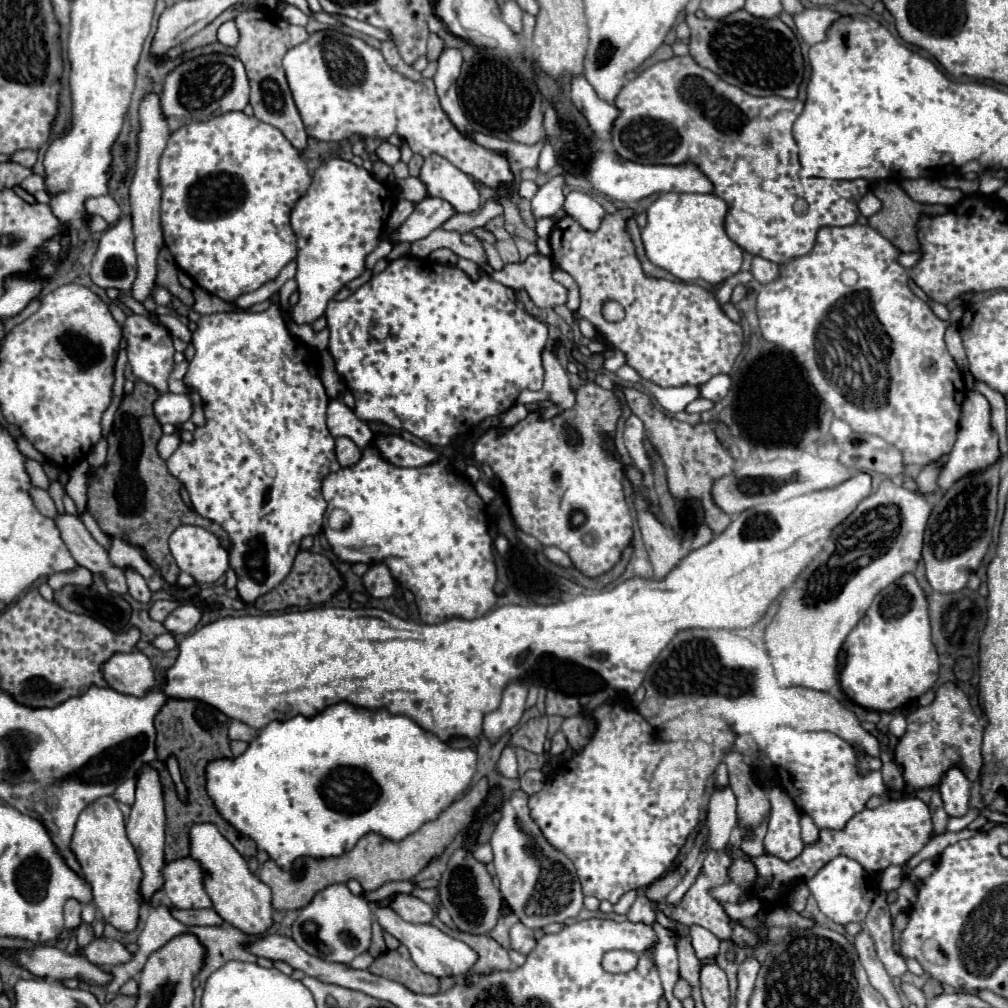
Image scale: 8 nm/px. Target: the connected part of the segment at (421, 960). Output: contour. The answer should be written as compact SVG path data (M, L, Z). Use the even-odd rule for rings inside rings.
M370 902L370 908L372 908L376 920L380 922L380 926L382 926L386 932L390 932L392 936L396 936L402 944L408 946L414 964L416 964L424 974L430 974L430 976L436 976L436 978L456 976L456 978L462 978L464 982L468 982L468 976L472 974L470 968L472 968L472 966L476 964L476 960L478 960L478 954L476 954L468 944L464 944L462 940L452 938L450 934L442 932L442 930L436 928L434 924L412 924L412 922L406 922L406 920L402 920L392 908L380 908L380 906L374 904L374 902Z

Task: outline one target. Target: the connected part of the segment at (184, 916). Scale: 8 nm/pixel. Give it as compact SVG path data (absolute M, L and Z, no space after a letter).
M172 908L172 914L184 922L184 924L196 924L196 926L220 926L224 920L216 914L216 910L176 910Z

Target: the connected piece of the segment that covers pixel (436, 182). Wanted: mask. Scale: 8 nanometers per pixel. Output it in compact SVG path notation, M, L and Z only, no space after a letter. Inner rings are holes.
M432 154L424 160L420 180L428 186L428 196L448 200L458 212L470 214L480 208L480 196L472 178L440 154Z

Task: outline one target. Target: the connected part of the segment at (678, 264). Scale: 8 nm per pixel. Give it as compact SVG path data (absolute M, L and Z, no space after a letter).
M662 194L646 212L648 222L640 230L648 260L680 280L706 280L712 288L740 272L742 250L724 232L728 206L714 194Z

